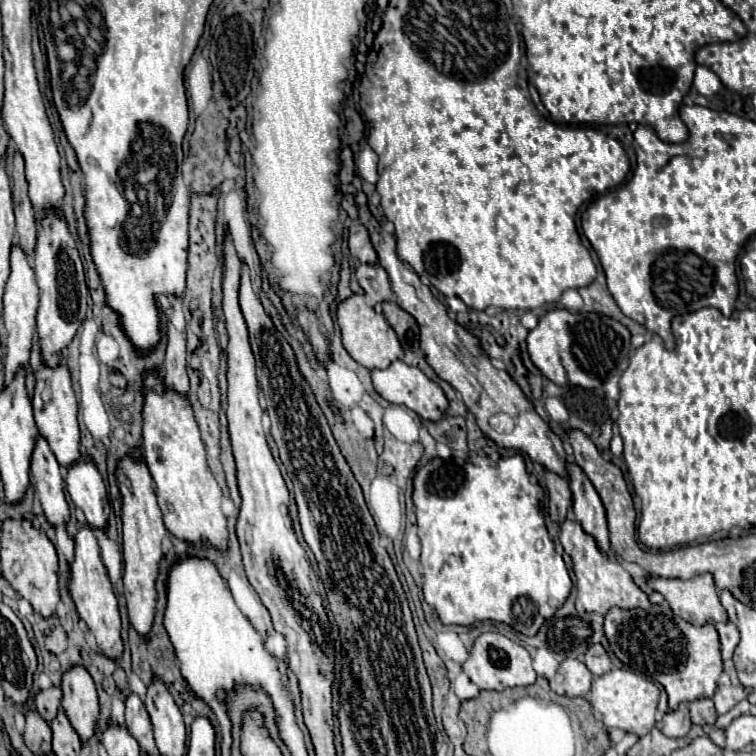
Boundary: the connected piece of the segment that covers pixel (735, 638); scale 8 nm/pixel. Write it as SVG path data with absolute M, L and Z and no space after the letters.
M715 621L713 623L721 637L721 655L723 659L731 659L735 645L739 643L739 631L731 621Z

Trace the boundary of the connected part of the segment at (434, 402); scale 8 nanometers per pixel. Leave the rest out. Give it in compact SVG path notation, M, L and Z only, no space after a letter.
M395 361L395 363L391 363L391 367L381 369L381 371L375 369L375 371L371 371L371 377L373 377L375 391L385 401L395 403L395 405L405 405L407 409L415 411L423 421L439 421L443 417L443 413L449 409L449 399L445 397L443 389L435 381L431 381L421 369L409 367L403 361Z

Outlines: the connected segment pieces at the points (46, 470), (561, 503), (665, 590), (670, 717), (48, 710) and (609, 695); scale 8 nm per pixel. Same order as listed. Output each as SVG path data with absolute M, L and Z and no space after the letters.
M43 435L37 437L33 455L31 455L31 481L37 489L39 501L43 505L45 517L51 525L67 523L69 505L63 493L63 477L61 465L57 463L47 439Z
M543 471L545 477L545 485L549 491L549 515L555 521L563 521L569 513L571 507L571 489L569 489L569 481L557 473L551 471Z
M709 573L697 575L687 581L649 577L647 585L665 597L677 617L693 625L705 625L707 621L715 619L727 619L727 613L719 603L719 591Z
M681 703L675 711L665 713L663 719L661 719L661 723L663 723L661 731L663 731L667 737L683 737L683 735L687 735L689 729L691 729L687 703Z
M51 687L51 689L43 689L35 695L35 707L37 711L43 715L45 721L51 721L57 715L57 709L61 705L61 689L59 687Z
M611 669L601 677L593 679L591 687L591 707L593 717L605 727L623 729L637 737L647 735L655 727L655 709L659 701L659 689L643 675L635 675L625 669Z

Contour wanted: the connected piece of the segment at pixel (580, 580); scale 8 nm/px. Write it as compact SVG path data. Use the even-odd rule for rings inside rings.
M565 519L561 523L561 529L559 529L559 539L561 539L565 553L573 561L573 571L575 571L575 577L577 577L577 597L579 597L585 611L605 615L615 605L621 607L621 609L649 607L647 595L633 583L631 575L623 569L623 565L617 563L615 557L603 553L599 549L597 541L591 535L587 535L577 521Z

